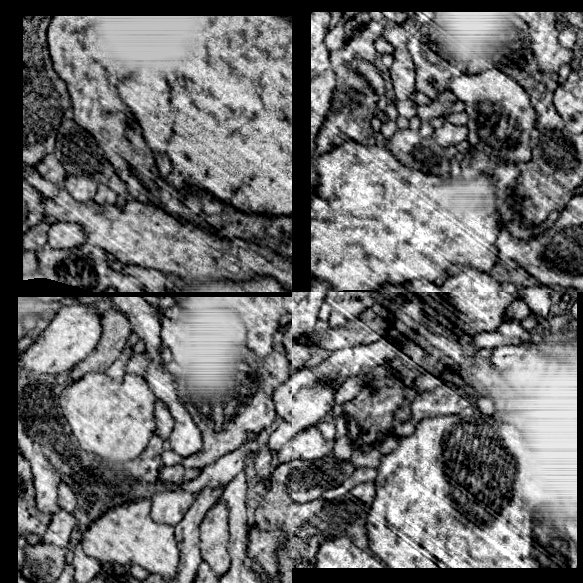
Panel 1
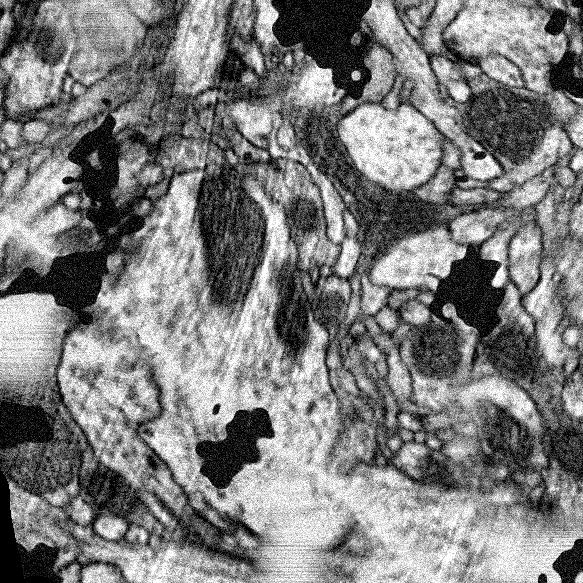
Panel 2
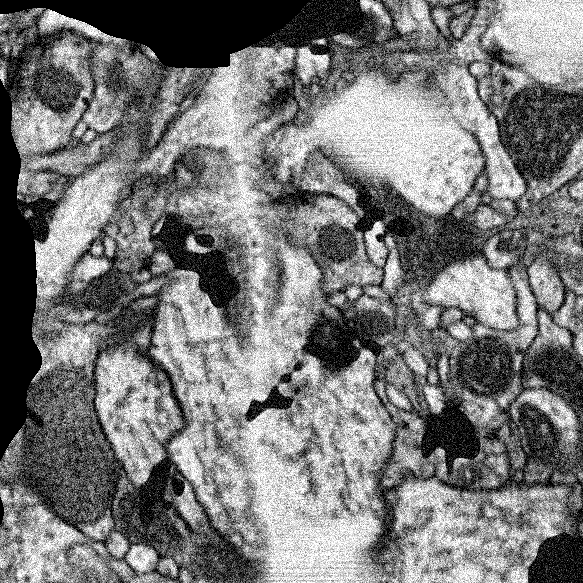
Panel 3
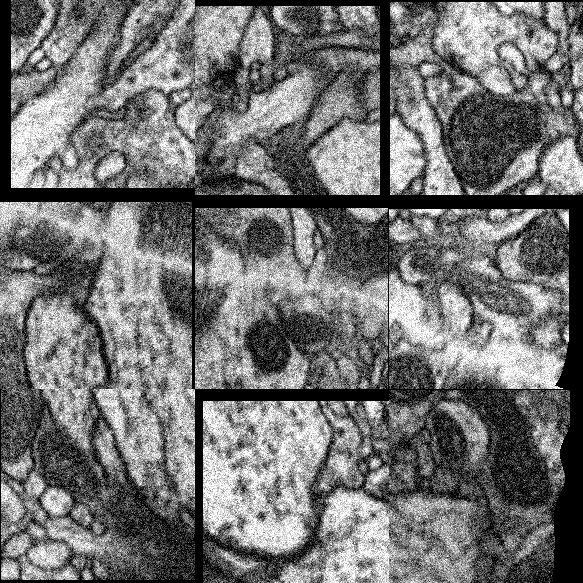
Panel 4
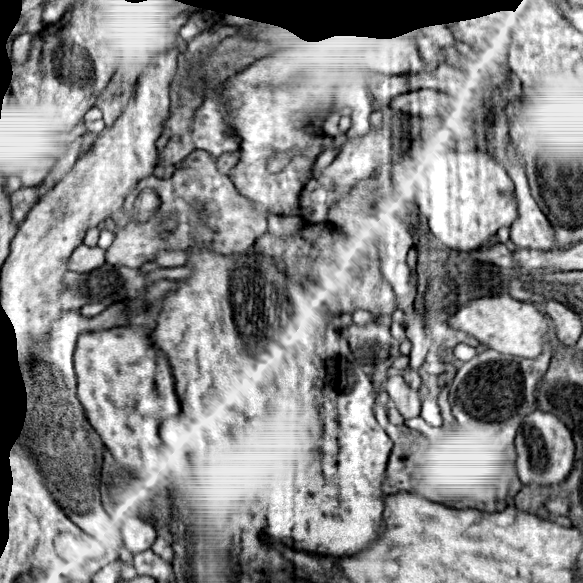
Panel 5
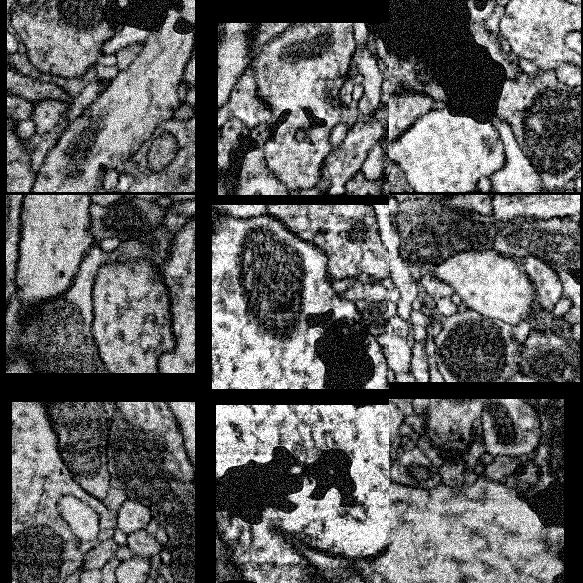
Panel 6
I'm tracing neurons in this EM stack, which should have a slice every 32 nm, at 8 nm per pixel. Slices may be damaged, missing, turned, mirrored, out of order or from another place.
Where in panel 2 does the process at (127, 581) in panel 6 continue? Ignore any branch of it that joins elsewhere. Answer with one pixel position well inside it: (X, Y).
(95, 577)

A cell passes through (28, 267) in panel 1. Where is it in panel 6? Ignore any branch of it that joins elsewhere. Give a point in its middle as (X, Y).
(90, 581)

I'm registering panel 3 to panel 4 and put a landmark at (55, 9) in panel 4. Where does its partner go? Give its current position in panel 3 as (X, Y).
(93, 79)

